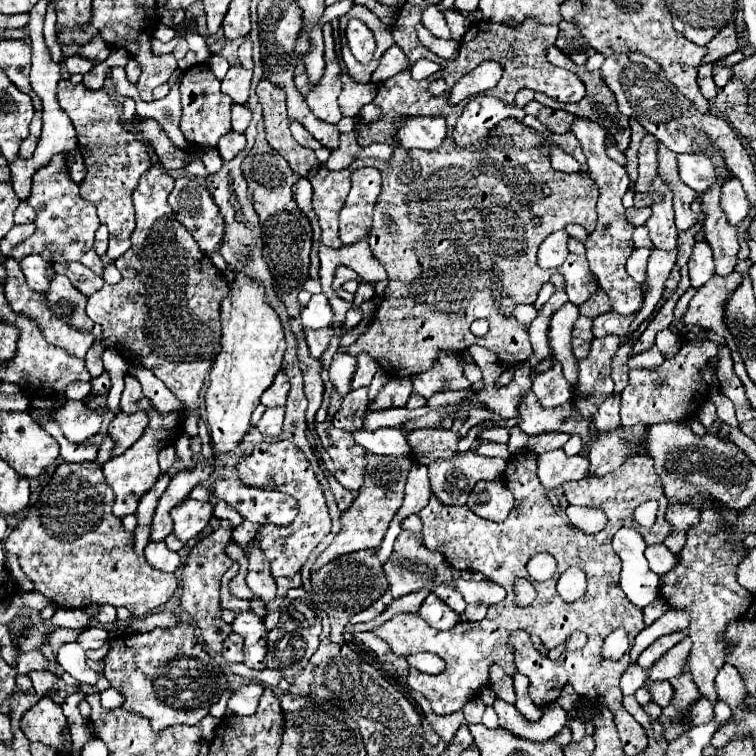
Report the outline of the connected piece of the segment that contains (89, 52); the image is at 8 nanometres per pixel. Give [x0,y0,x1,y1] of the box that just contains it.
[62,36,110,62]

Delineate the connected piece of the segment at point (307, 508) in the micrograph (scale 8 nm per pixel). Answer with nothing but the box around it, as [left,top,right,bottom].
[236,440,330,578]

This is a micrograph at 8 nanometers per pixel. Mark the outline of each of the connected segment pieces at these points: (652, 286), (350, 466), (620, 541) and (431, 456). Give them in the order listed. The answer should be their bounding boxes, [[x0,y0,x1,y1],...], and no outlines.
[[624,248,676,342],[316,420,366,490],[614,528,660,610],[408,428,458,466]]

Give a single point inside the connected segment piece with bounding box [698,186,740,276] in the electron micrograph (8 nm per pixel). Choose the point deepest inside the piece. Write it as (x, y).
(722, 237)

